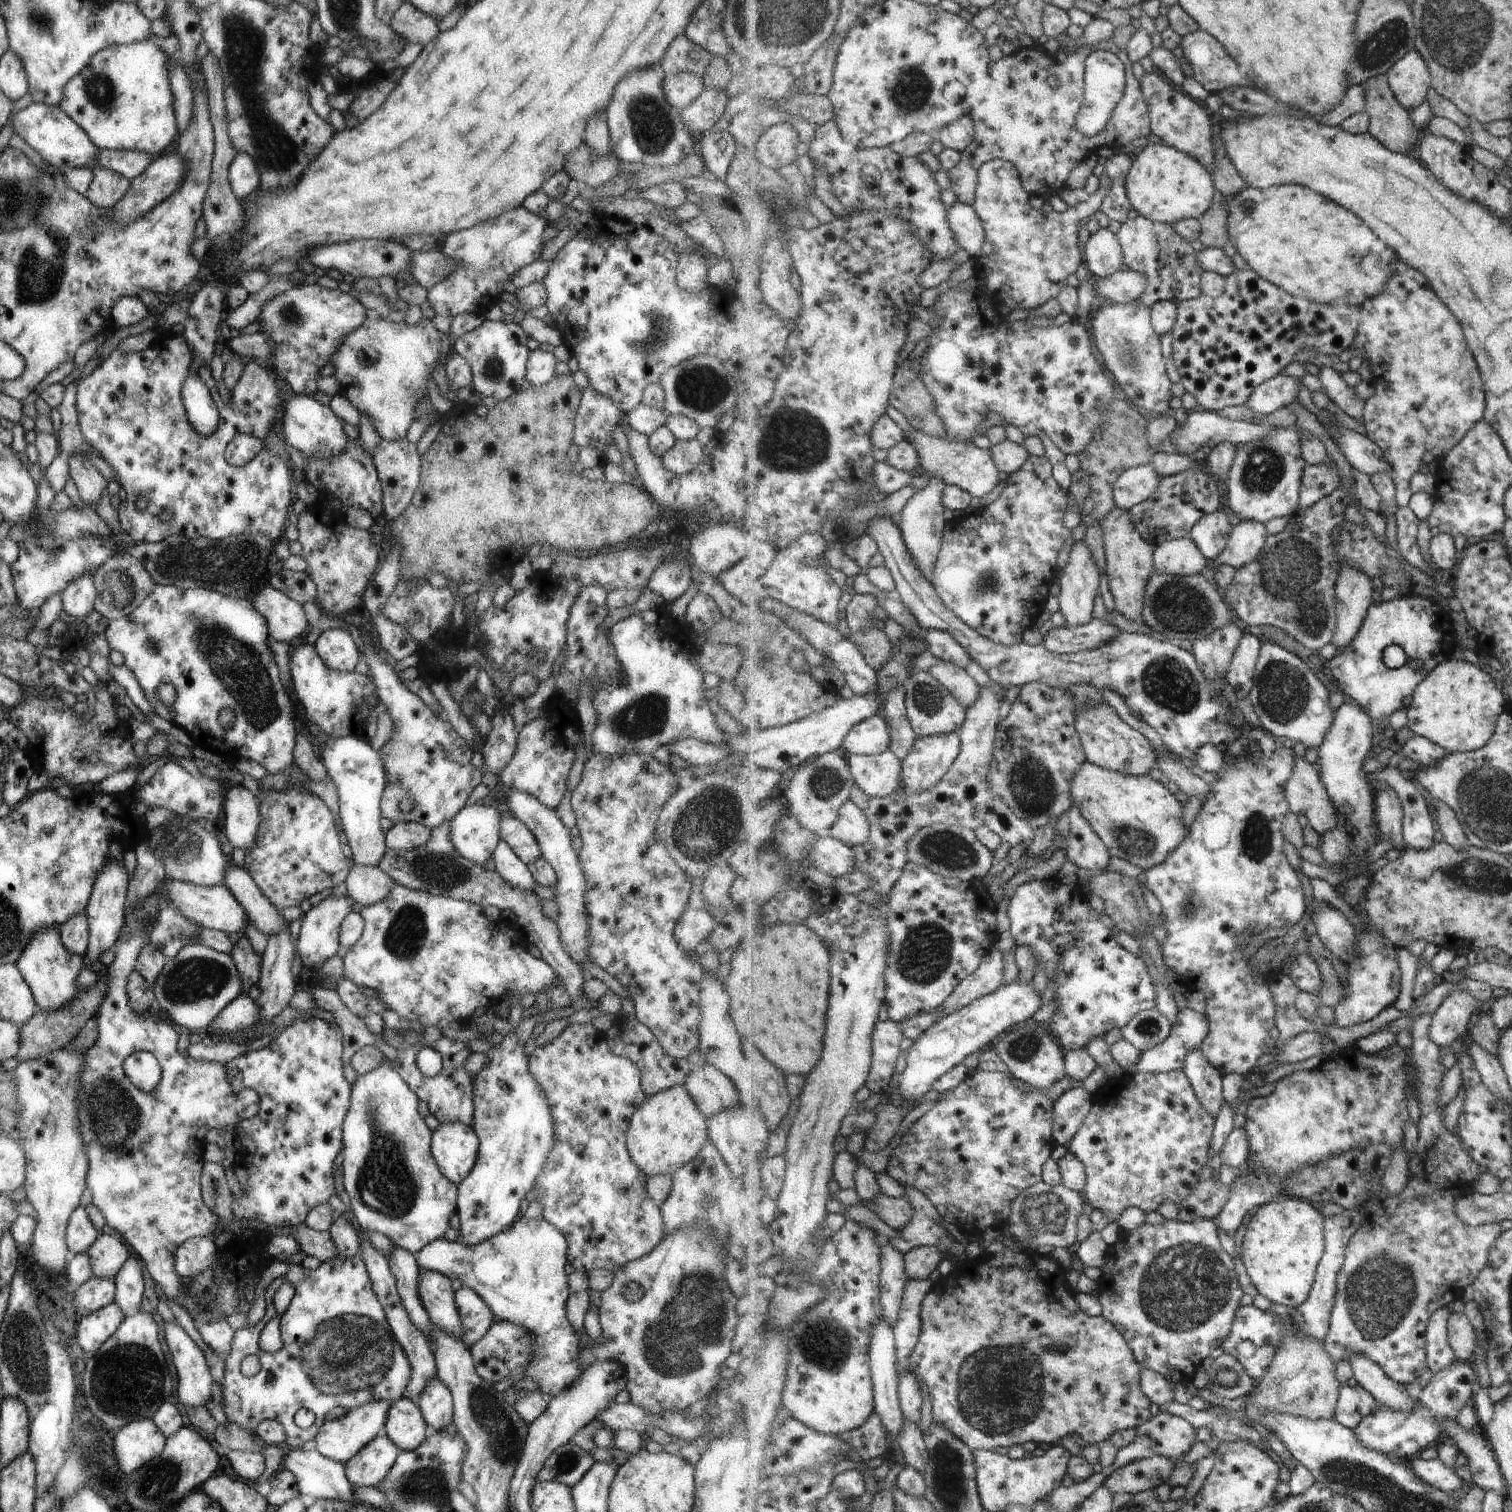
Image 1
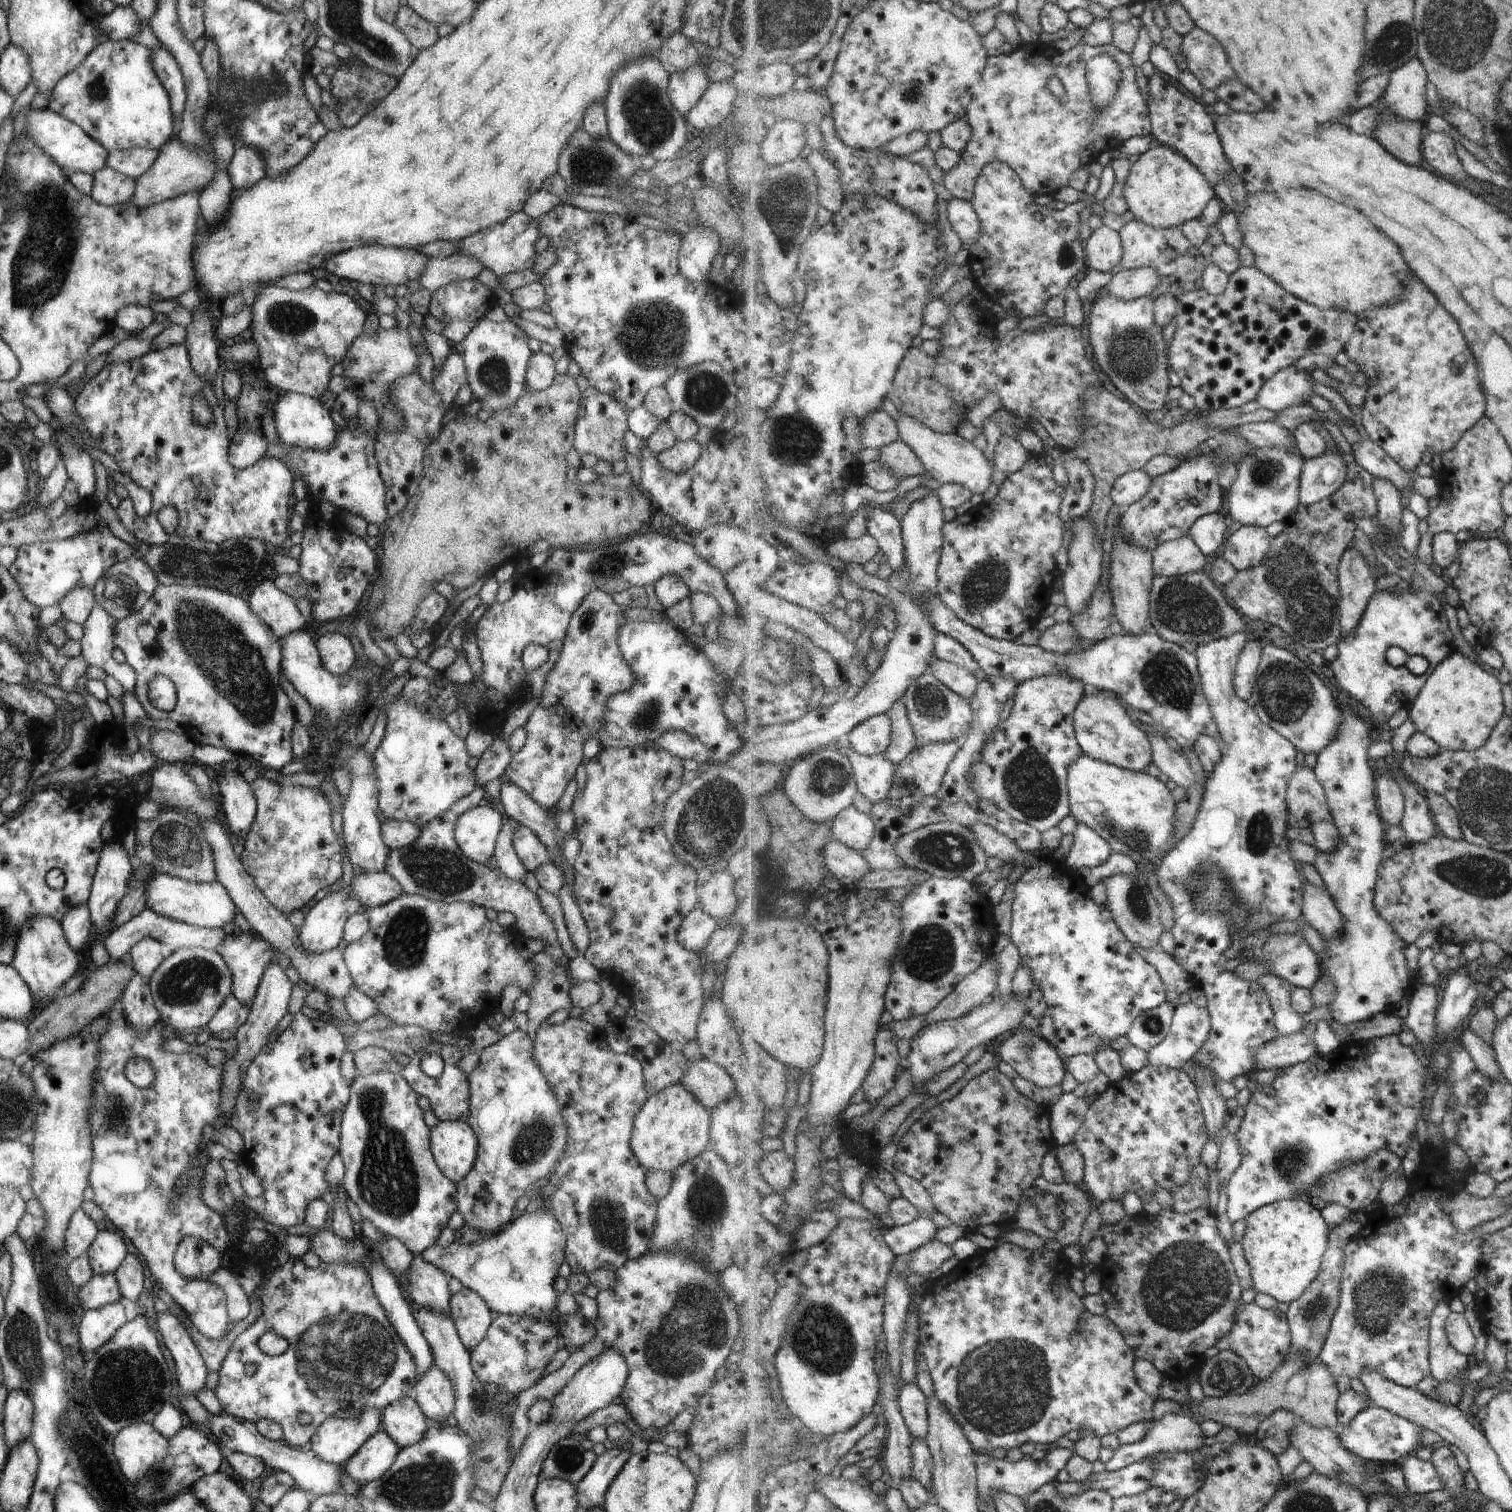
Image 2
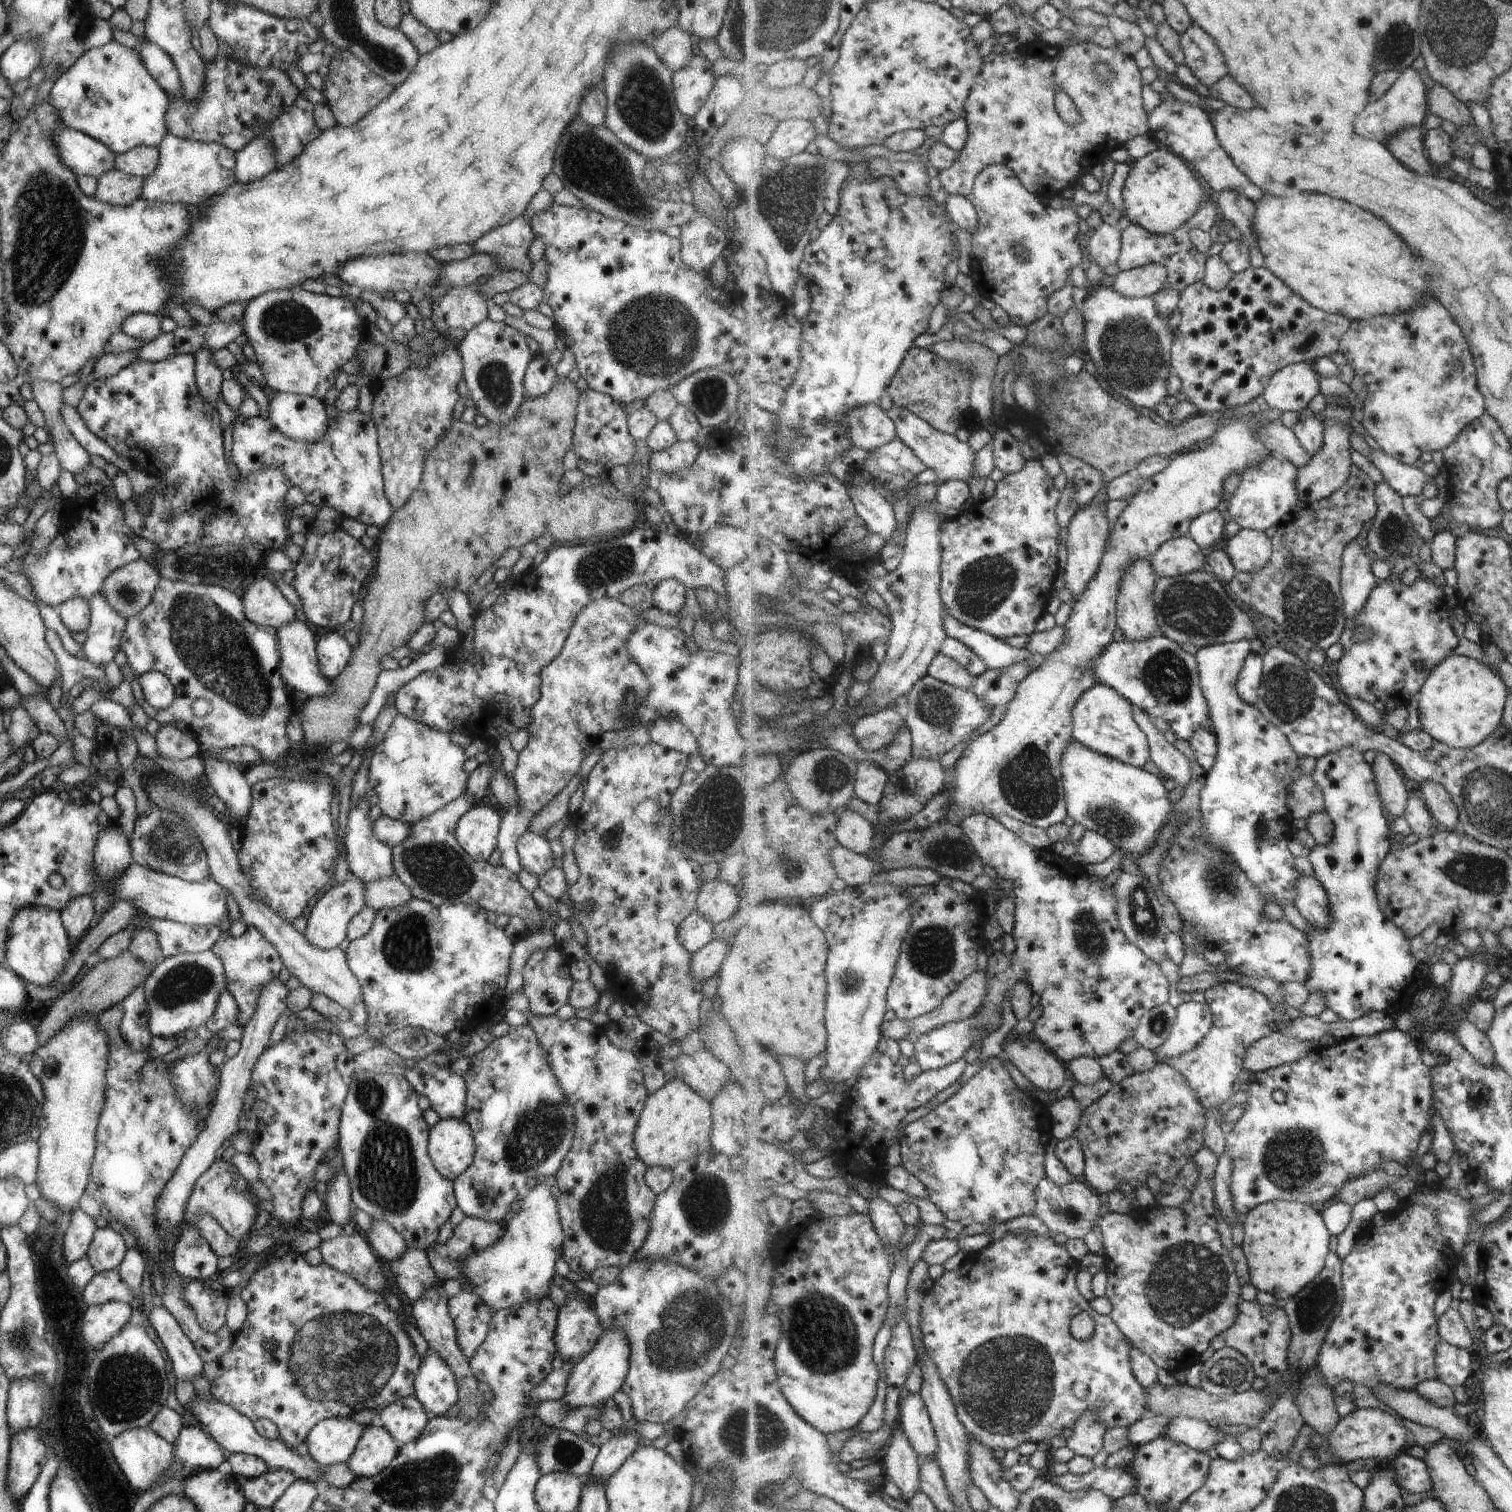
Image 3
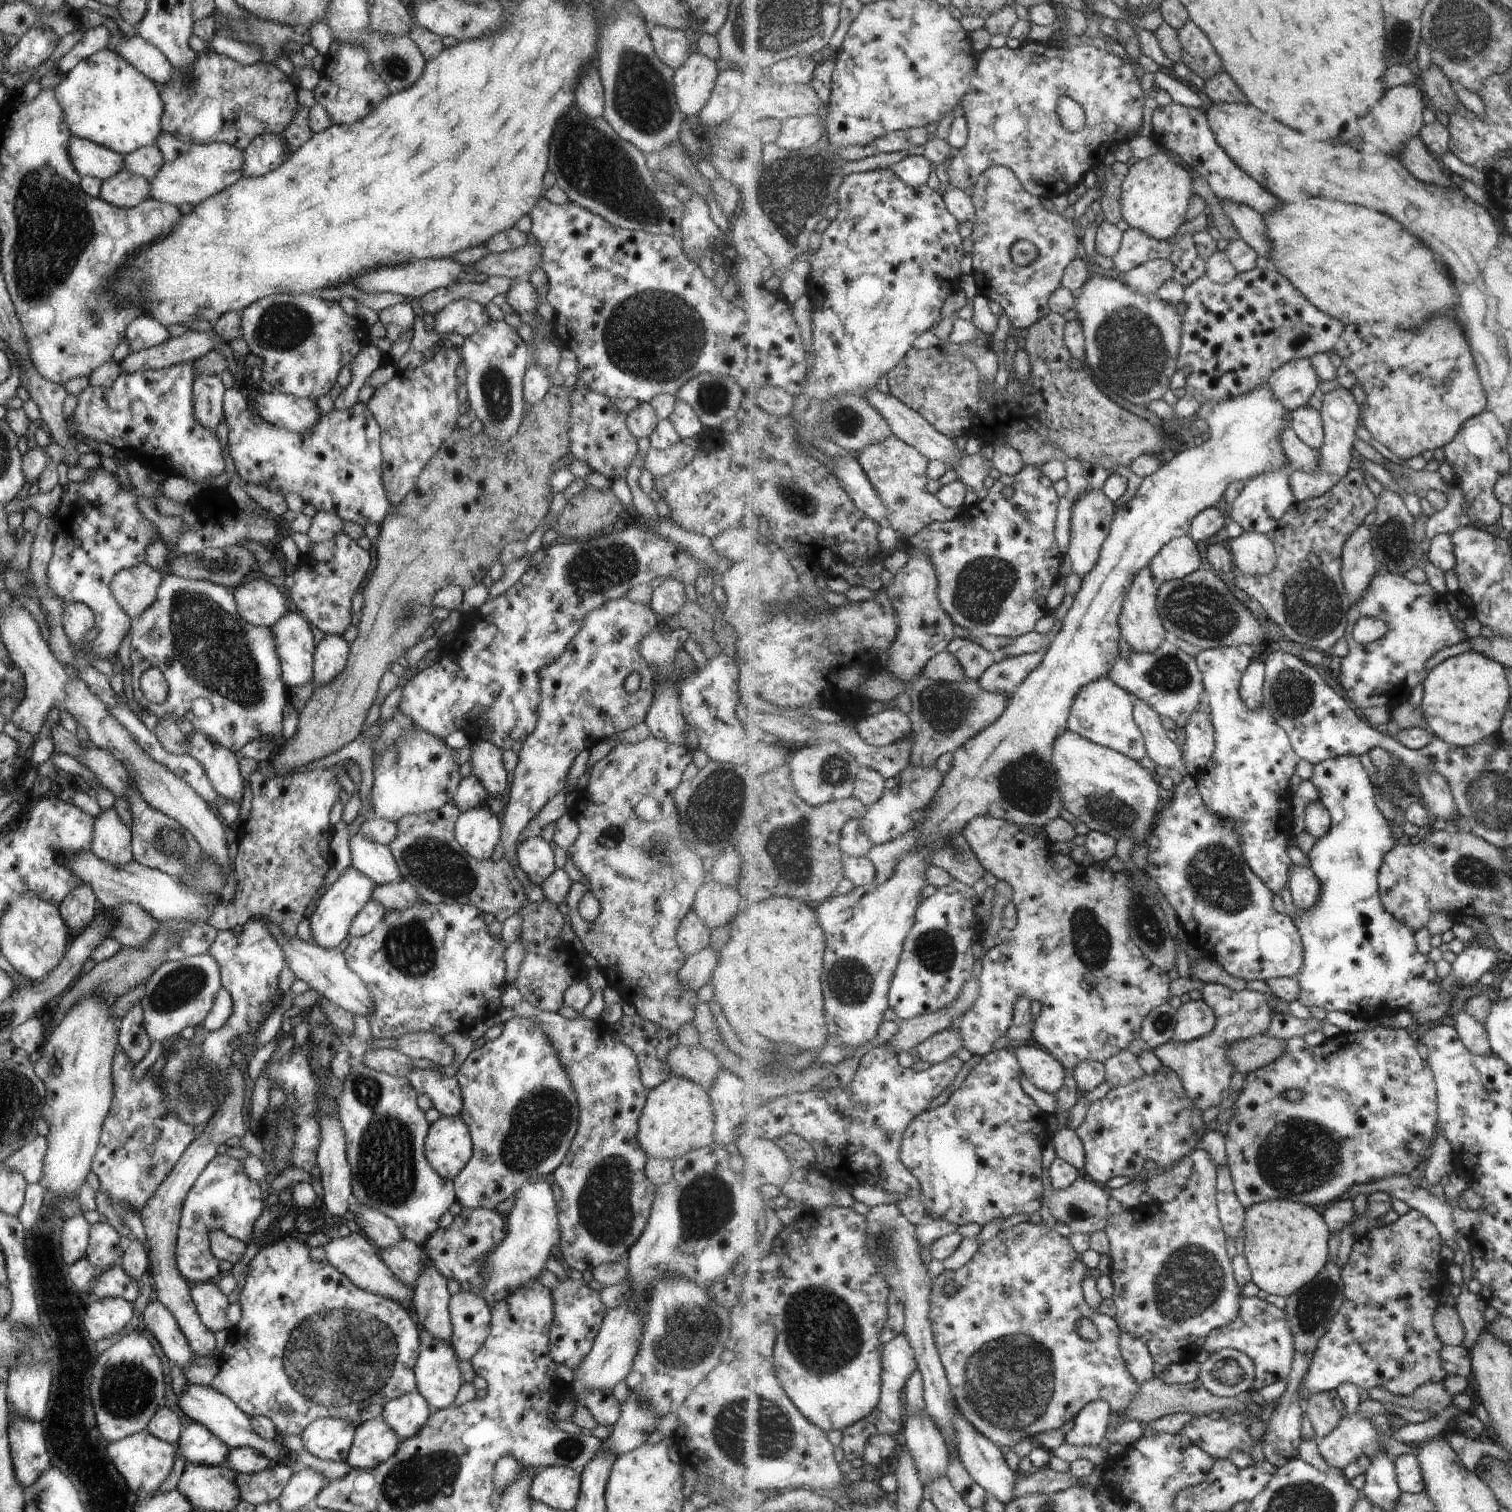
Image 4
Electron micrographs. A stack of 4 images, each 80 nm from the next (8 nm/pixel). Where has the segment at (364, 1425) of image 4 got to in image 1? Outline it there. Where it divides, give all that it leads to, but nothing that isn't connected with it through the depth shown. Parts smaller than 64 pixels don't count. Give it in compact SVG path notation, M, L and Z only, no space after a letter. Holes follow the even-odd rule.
M383 1433L374 1437L342 1464L347 1481L358 1487L376 1486L389 1472L398 1452L393 1442Z

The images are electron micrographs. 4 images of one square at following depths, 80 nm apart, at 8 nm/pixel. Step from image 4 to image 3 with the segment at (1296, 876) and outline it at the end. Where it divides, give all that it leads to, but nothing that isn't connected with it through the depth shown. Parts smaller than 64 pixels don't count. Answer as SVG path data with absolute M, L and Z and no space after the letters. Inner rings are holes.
M1300 876L1296 882L1293 903L1311 927L1324 929L1329 924L1331 913L1328 894L1322 879L1317 876Z

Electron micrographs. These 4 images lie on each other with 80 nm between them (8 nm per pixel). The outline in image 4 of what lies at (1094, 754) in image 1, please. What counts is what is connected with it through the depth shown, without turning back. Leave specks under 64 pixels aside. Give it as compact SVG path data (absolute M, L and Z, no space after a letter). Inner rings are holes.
M1103 676L1083 687L1078 692L1070 713L1068 725L1073 732L1087 737L1094 743L1122 752L1137 762L1143 756L1148 756L1142 730L1134 719L1132 694L1117 686L1111 678Z

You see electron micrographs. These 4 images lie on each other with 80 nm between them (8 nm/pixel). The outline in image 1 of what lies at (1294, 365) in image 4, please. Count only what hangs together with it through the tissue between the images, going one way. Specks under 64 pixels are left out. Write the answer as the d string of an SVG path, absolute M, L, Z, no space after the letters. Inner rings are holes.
M1280 374L1260 385L1253 392L1245 406L1249 406L1253 412L1263 415L1271 415L1281 408L1292 406L1299 396L1299 380Z

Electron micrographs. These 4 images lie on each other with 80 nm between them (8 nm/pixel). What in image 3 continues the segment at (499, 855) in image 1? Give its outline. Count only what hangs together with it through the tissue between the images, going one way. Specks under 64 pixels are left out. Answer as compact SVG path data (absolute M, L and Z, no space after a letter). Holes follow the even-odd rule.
M601 597L586 604L577 613L559 654L540 670L540 695L530 710L530 723L526 728L527 744L518 752L516 766L511 771L519 804L511 806L505 812L496 837L495 848L501 854L501 866L509 870L509 874L517 876L522 870L515 850L515 840L525 830L528 830L529 820L533 819L533 816L578 772L582 751L594 743L595 738L603 732L625 729L630 724L630 718L621 710L627 688L633 688L636 691L638 701L646 696L646 676L641 672L637 663L630 658L625 646L628 636L646 623L638 613L640 612L634 611L619 599L612 597Z

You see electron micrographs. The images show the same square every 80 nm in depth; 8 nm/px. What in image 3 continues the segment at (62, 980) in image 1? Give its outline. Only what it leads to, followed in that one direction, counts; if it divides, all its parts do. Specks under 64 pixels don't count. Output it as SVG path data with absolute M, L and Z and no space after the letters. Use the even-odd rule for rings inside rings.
M43 906L17 910L9 922L7 934L9 936L5 941L4 966L15 972L21 980L36 986L44 987L53 984L59 972L65 970L67 960L73 954L60 919L60 912Z

